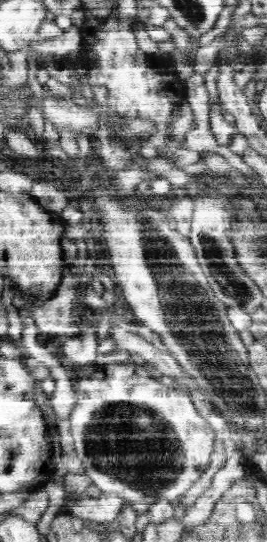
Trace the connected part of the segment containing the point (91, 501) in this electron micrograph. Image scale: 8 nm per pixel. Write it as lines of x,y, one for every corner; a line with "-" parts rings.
103,494
99,498
84,496
80,500
66,501
65,507
74,517
89,520
92,523
110,523
117,519
126,501
116,494

